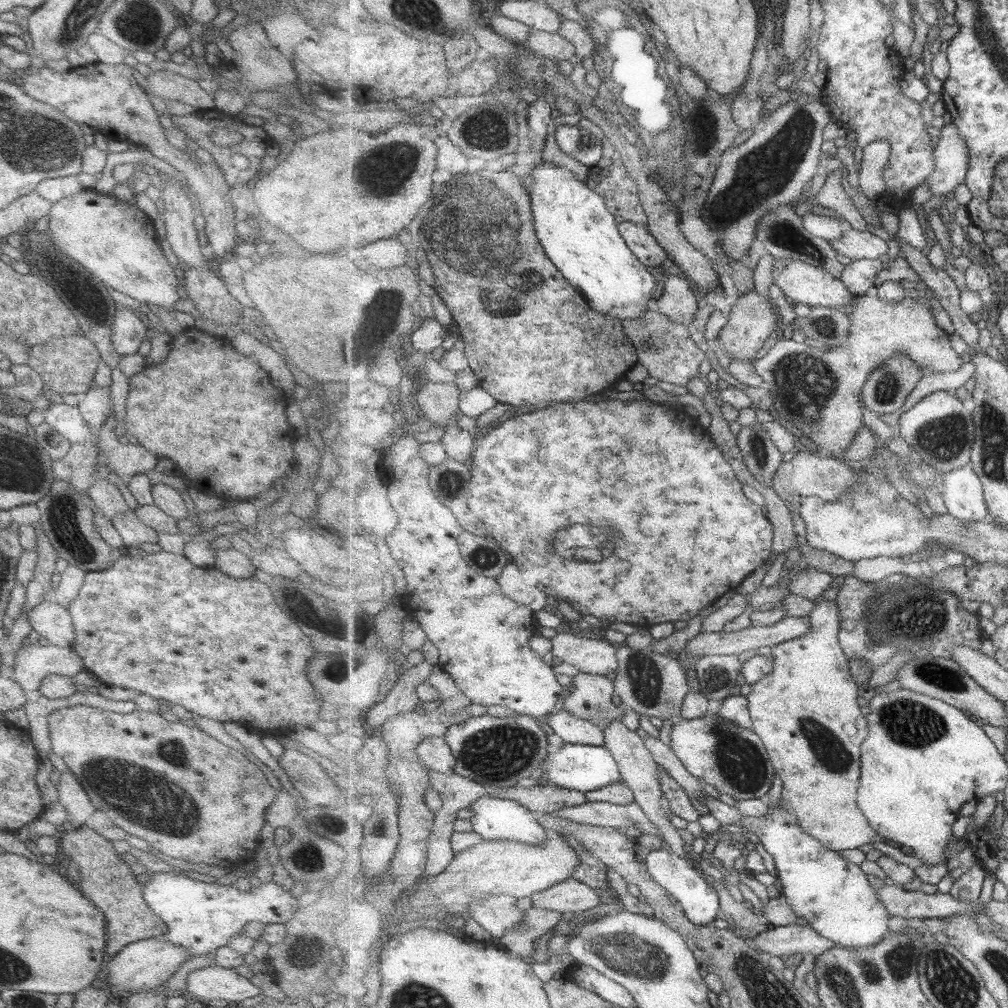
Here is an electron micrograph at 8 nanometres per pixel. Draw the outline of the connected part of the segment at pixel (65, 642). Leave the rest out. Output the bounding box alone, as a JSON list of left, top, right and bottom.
[28,596,75,647]

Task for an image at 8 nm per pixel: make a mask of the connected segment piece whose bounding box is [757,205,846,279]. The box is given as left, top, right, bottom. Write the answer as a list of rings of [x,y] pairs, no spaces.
[[[781,205],[771,210],[761,218],[757,233],[757,239],[764,244],[766,250],[776,259],[795,259],[813,265],[817,268],[824,268],[829,271],[835,278],[841,278],[845,264],[839,262],[837,251],[833,248],[832,243],[819,238],[805,228],[802,216],[799,216],[794,210],[794,206]]]

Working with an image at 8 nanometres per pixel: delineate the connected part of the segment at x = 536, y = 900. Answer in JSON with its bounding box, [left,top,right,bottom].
[531,877,599,918]

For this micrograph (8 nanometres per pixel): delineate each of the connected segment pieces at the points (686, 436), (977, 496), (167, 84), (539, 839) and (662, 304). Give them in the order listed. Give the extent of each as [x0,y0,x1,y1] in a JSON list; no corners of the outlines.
[[467,400,774,629],[945,466,990,524],[146,68,214,110],[469,795,550,846],[657,276,699,326]]

